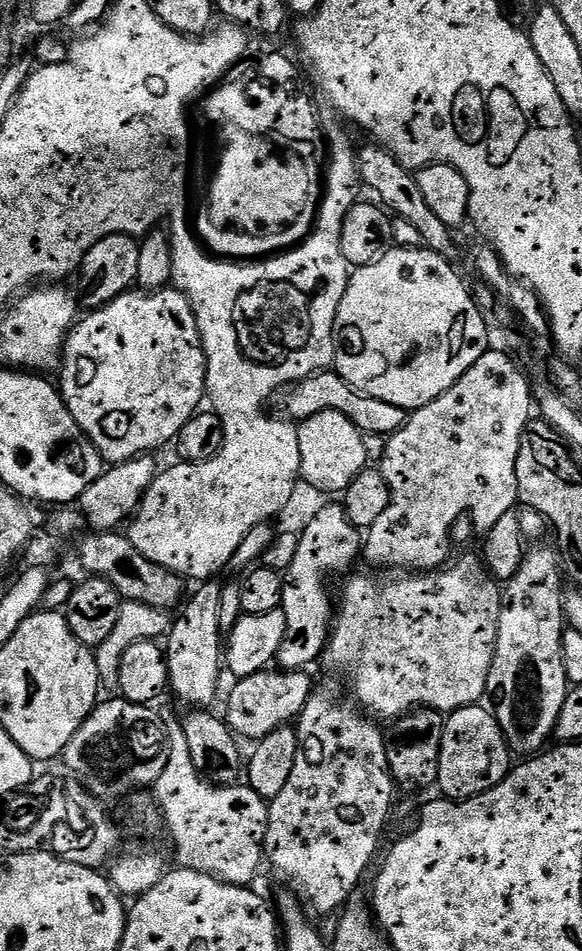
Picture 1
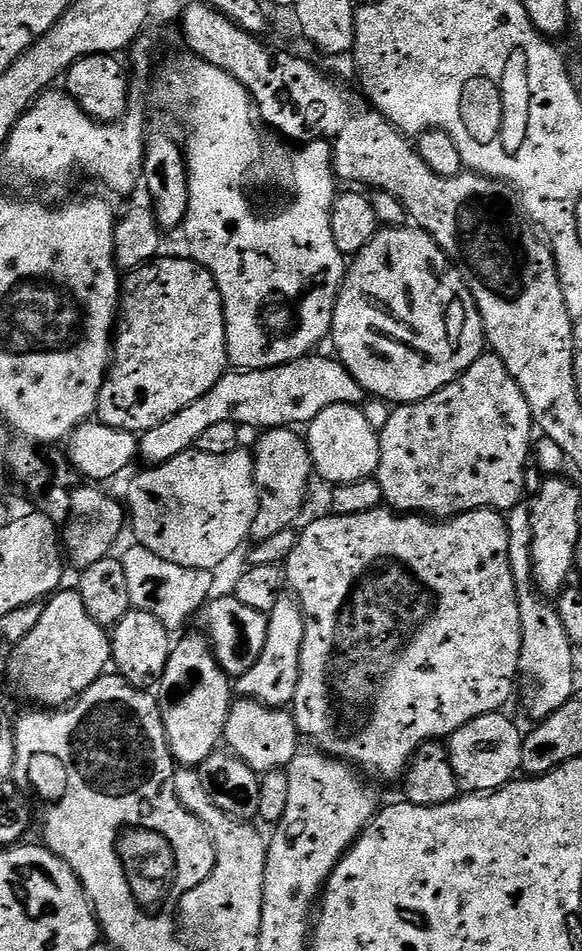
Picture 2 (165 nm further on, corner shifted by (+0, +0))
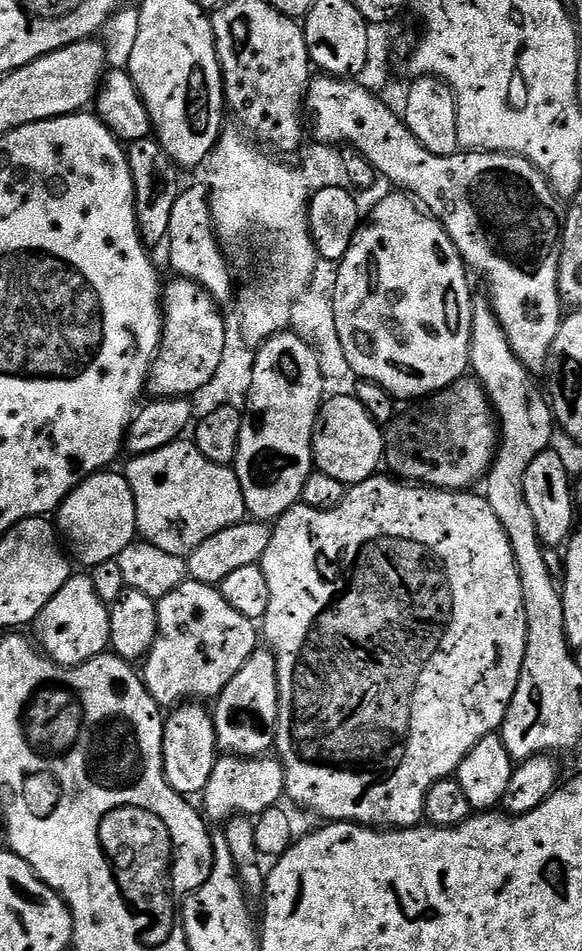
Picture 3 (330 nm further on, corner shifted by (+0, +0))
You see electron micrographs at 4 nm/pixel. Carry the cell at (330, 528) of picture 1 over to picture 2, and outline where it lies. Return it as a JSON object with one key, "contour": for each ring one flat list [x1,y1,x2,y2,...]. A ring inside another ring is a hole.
{"contour":[[282,594,274,610,266,613,268,629,266,630,266,646,262,654,258,654,258,662,250,666,246,674,235,677,234,692,245,700,257,700,271,708,284,708,291,705,298,689,299,663,302,660,302,638,304,637,304,615,300,609,300,601,295,595]]}

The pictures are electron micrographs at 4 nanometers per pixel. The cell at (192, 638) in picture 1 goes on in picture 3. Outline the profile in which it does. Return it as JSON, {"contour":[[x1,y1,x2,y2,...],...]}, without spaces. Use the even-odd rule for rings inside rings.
{"contour":[[185,702,171,709,164,722,164,777,174,791,185,798,196,798,203,793,206,782,210,782,210,770,214,770,218,759,216,727,209,709,204,708,207,707,200,702]]}

